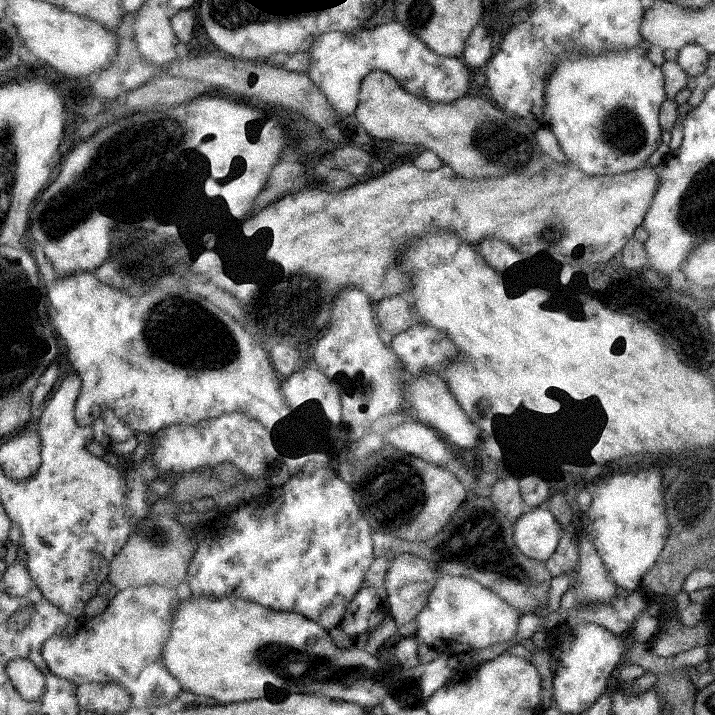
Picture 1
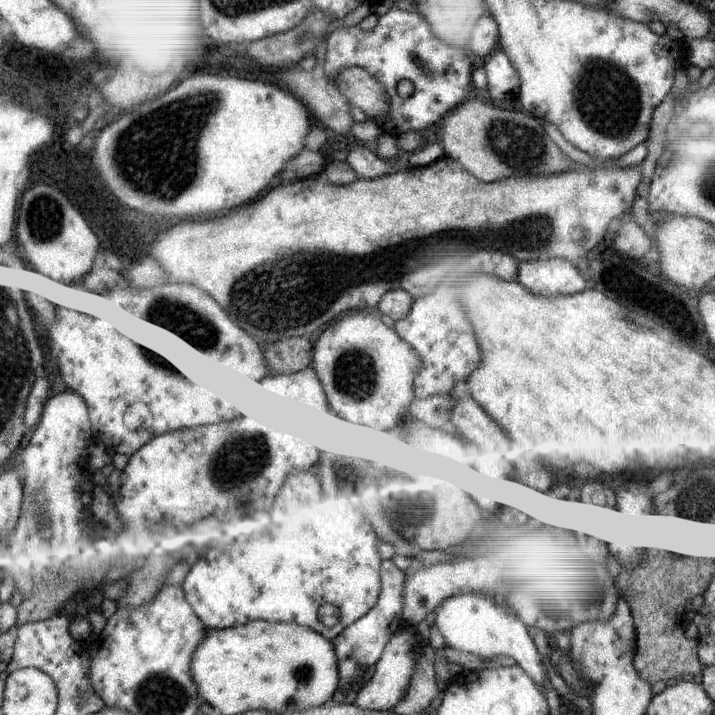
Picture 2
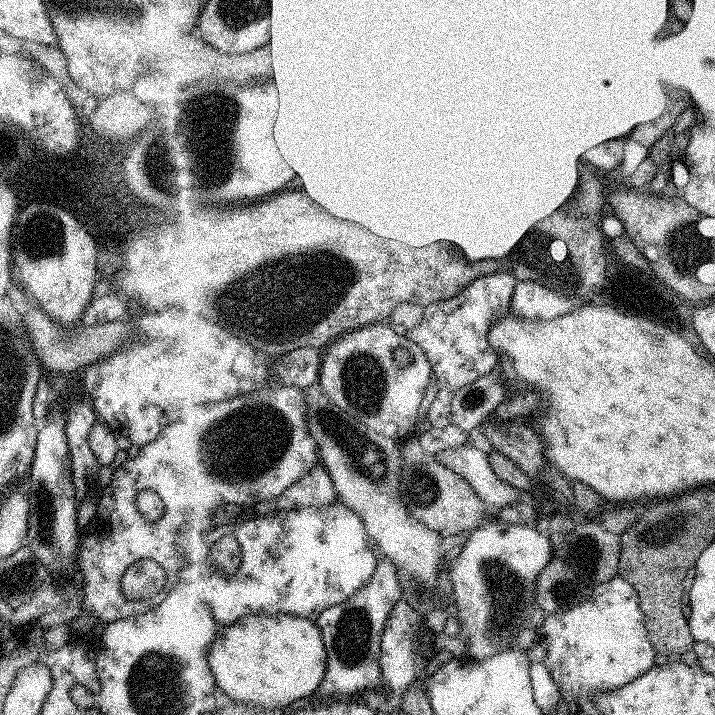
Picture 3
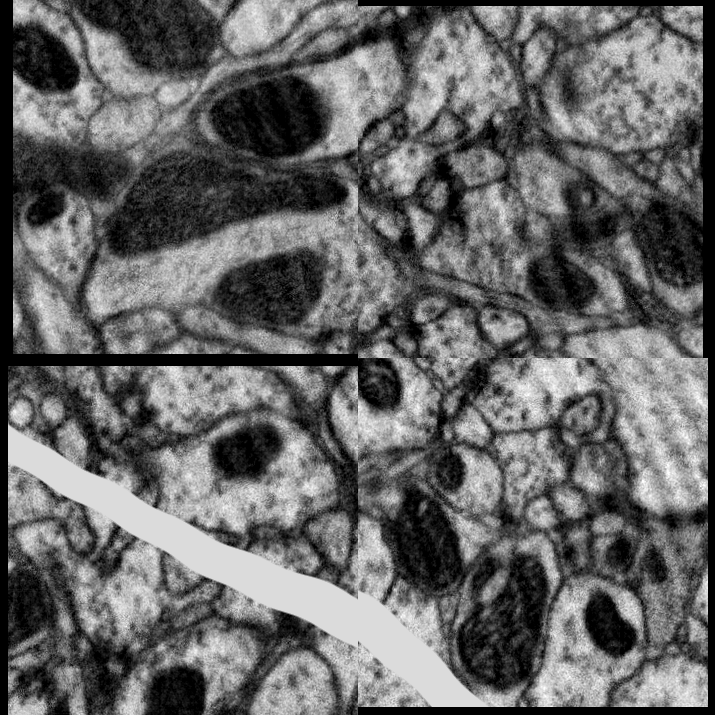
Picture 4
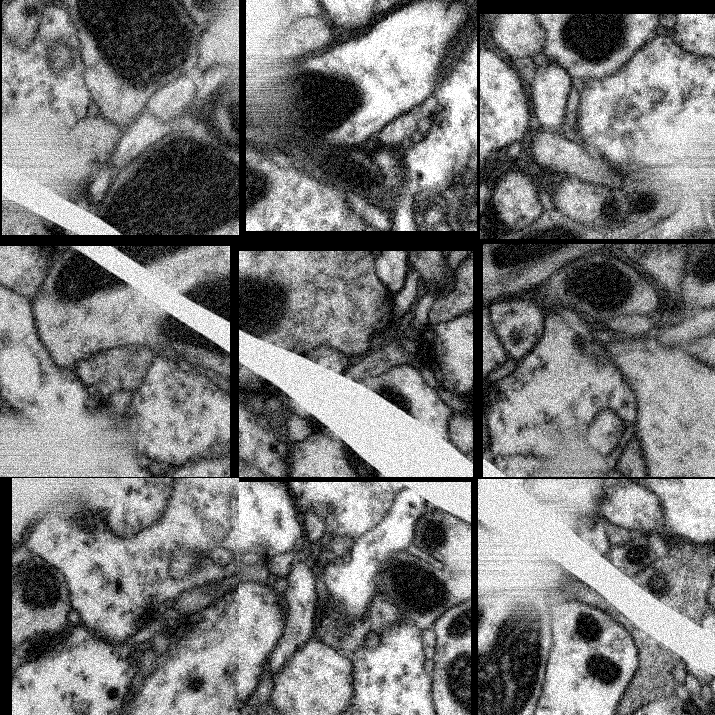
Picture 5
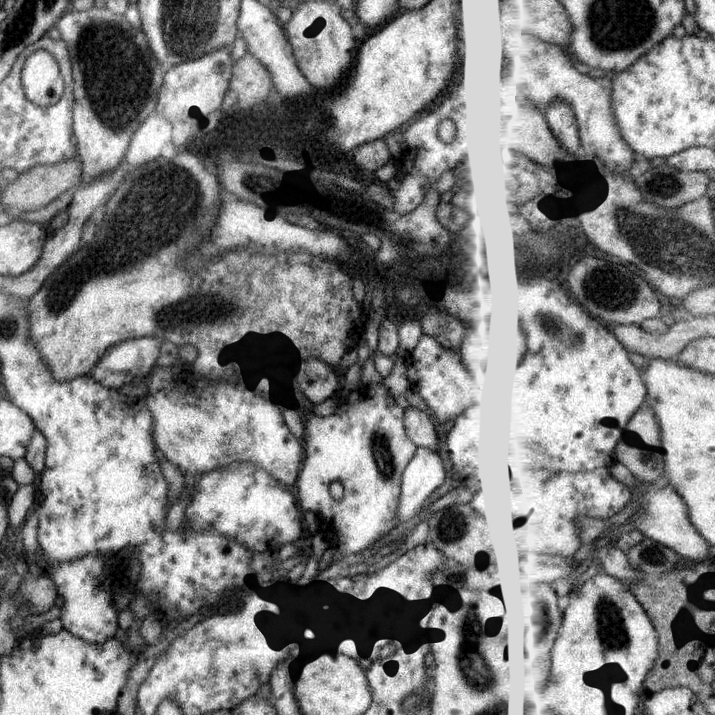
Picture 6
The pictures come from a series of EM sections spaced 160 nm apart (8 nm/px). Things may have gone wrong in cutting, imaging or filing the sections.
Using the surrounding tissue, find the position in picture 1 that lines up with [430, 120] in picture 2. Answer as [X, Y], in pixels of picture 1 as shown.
[434, 130]

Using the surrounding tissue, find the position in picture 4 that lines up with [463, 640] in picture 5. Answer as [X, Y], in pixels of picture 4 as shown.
[477, 605]

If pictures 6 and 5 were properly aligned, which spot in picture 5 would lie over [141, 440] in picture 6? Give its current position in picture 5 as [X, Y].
[135, 449]

